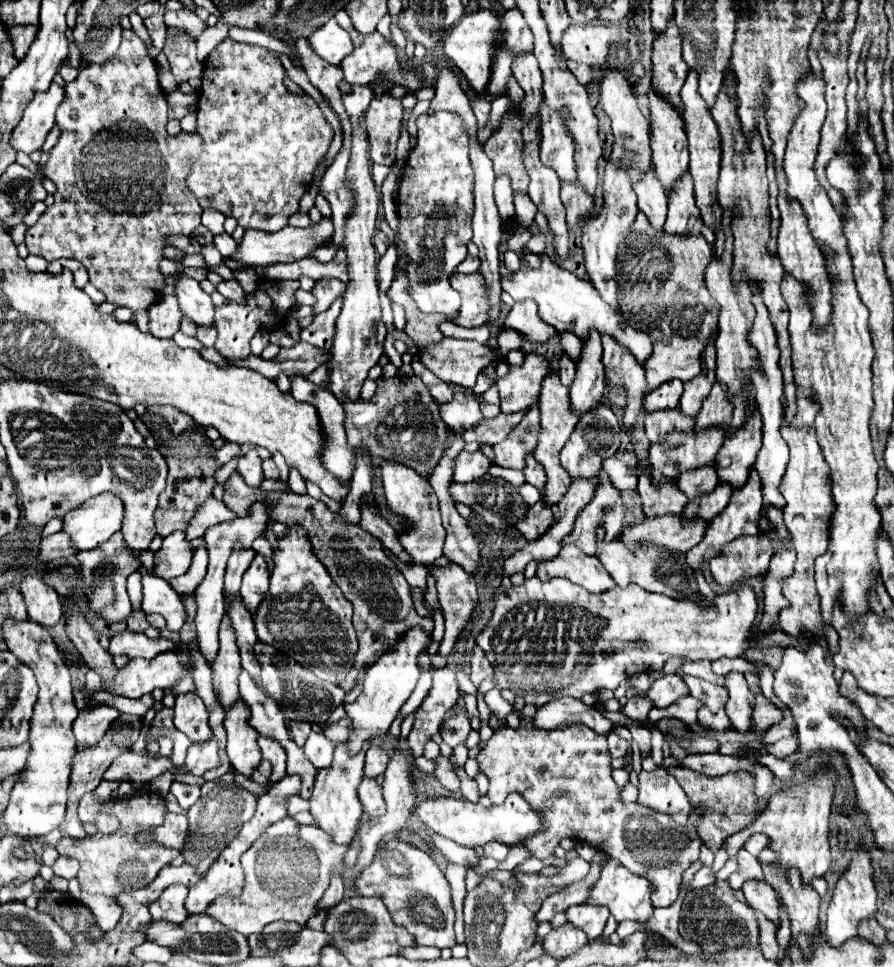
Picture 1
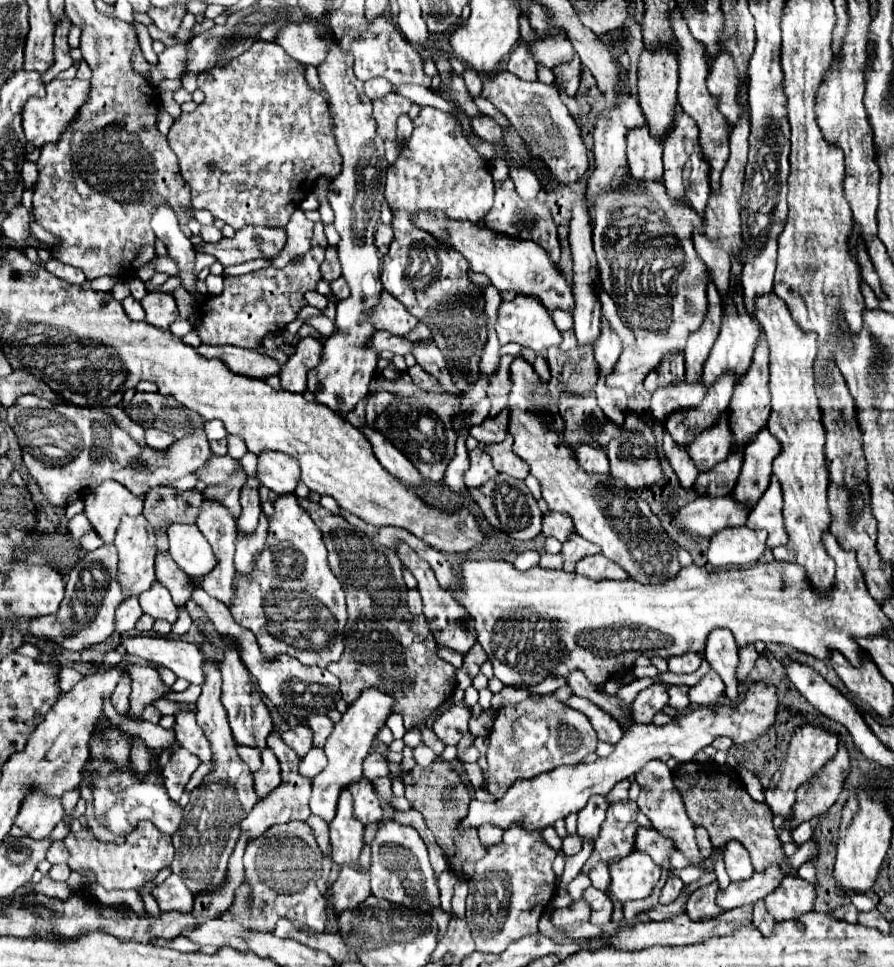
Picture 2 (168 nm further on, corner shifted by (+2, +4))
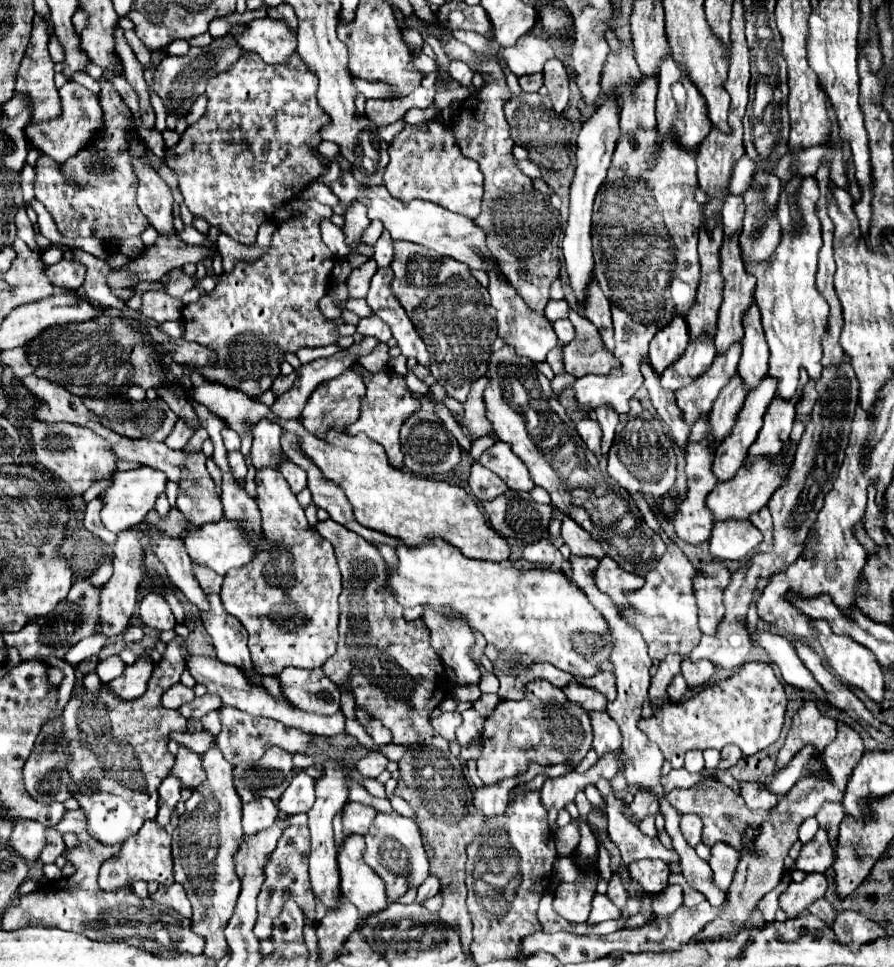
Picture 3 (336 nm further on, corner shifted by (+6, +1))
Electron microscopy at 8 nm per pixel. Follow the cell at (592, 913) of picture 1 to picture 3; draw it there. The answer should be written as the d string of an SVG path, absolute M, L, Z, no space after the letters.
M596 893L594 899L592 899L592 911L590 911L588 923L594 925L594 923L606 921L606 919L618 919L620 915L622 915L620 909L616 905L612 905L612 901L606 895Z

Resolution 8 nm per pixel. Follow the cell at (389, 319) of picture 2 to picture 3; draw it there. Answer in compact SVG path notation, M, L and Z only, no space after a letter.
M372 313L370 317L360 319L358 325L356 325L356 331L358 331L360 335L374 335L374 337L378 337L382 343L388 341L388 325L382 323L374 313Z

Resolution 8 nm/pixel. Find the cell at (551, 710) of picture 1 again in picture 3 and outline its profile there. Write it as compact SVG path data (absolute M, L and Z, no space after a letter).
M588 711L588 717L590 717L592 729L594 729L592 749L596 749L598 755L620 749L622 735L618 731L618 725L612 721L612 717L606 711Z

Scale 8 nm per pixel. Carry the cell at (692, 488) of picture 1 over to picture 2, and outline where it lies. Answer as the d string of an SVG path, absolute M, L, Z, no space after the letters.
M722 414L722 422L714 426L714 430L706 430L706 434L698 434L690 444L690 456L696 462L698 470L710 470L720 464L730 452L730 430L726 430L726 414Z

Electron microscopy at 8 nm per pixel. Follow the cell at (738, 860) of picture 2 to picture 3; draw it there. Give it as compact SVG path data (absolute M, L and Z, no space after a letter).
M718 843L712 847L712 857L710 857L710 867L714 871L714 881L718 885L718 889L726 891L734 879L736 867L740 861L740 853L724 843Z

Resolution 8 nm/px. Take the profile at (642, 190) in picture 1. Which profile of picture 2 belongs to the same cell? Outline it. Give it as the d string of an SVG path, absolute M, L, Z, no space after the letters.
M648 126L634 128L626 136L630 174L638 180L662 178L662 142L658 142Z

